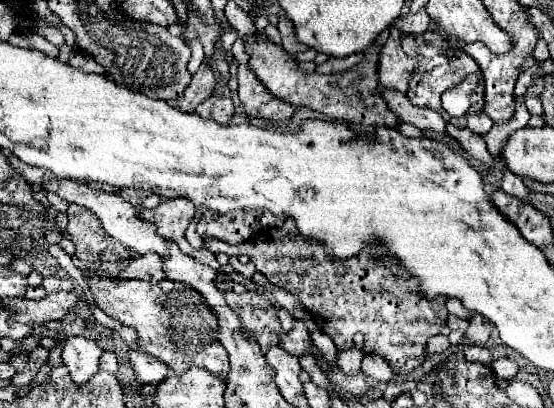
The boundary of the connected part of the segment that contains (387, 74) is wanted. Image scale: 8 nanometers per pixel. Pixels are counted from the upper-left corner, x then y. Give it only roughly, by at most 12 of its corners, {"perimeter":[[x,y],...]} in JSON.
{"perimeter":[[399,28],[379,54],[379,84],[405,94],[415,60],[401,50]]}

